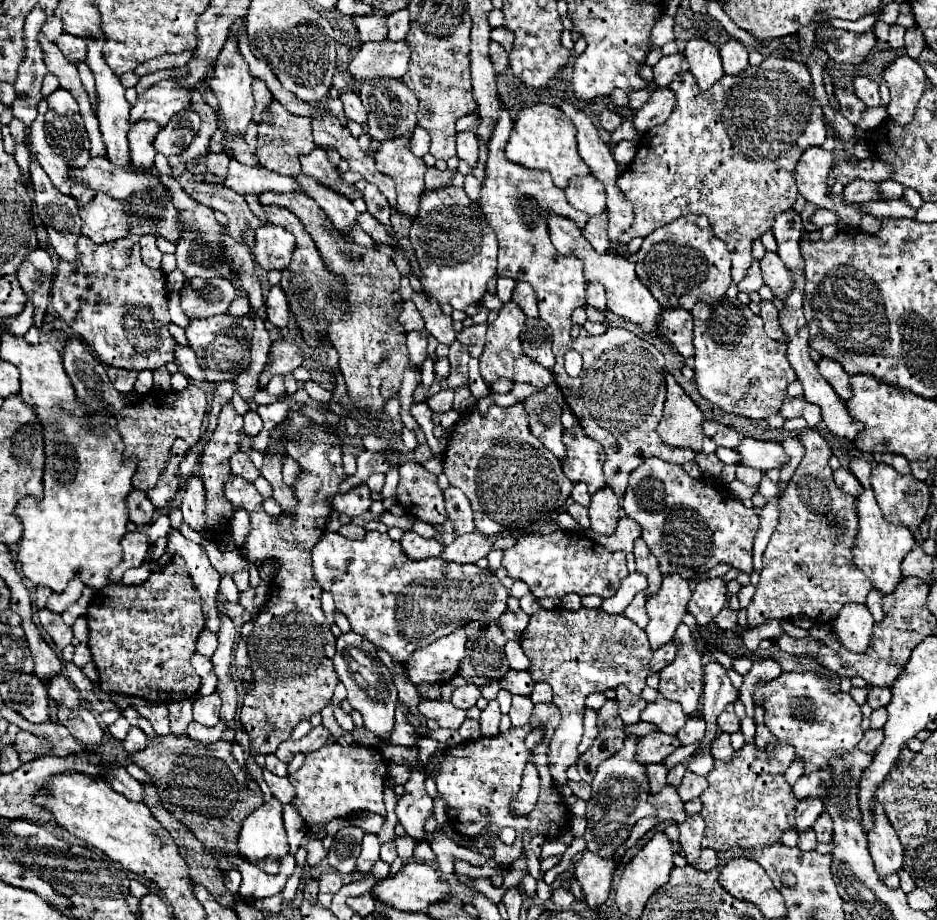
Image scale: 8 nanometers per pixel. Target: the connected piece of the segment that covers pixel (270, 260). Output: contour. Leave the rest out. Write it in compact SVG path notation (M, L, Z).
M263 225L255 231L255 259L265 269L283 269L289 265L295 249L293 235L277 225Z

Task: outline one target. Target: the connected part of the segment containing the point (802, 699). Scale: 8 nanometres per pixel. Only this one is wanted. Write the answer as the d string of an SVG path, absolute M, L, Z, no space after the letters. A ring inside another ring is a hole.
M781 673L771 683L755 685L755 703L765 709L765 725L783 743L791 743L795 753L805 763L805 773L817 769L831 769L831 759L843 759L849 765L849 775L859 781L861 769L871 763L871 753L857 749L863 737L861 709L849 693L831 691L833 679L829 675L804 673Z

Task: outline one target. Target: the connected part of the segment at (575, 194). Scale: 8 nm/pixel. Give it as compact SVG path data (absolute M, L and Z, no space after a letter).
M593 175L573 177L569 181L569 187L565 189L565 195L575 209L587 215L599 215L605 211L607 195L603 191L603 185Z

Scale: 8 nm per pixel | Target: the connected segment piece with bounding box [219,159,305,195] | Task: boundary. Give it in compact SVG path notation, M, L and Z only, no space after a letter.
M231 159L229 163L229 173L225 179L219 179L221 187L233 189L241 195L245 193L261 193L261 191L281 191L281 193L289 193L289 191L303 191L303 187L299 187L299 183L295 181L295 177L289 175L281 175L277 171L269 171L263 165L243 165L237 159Z

